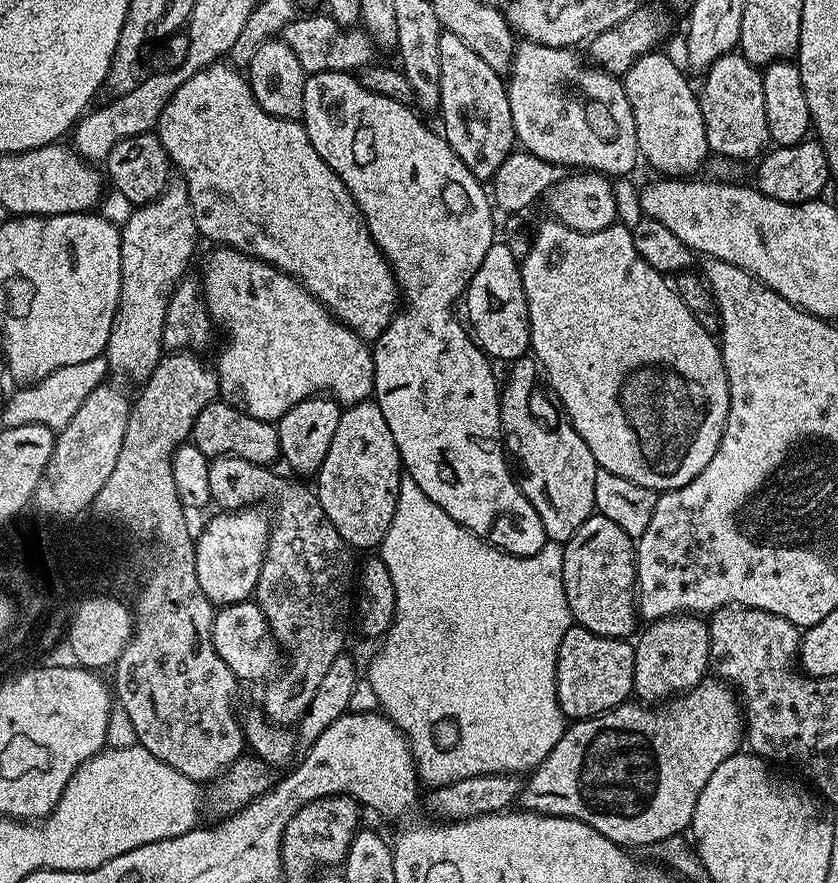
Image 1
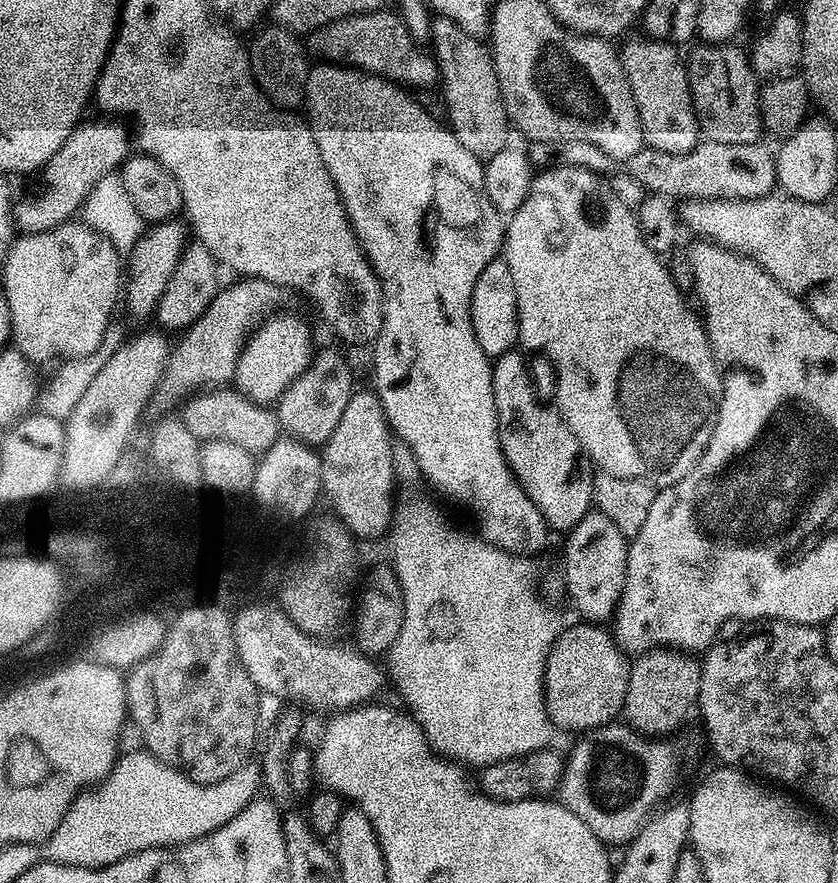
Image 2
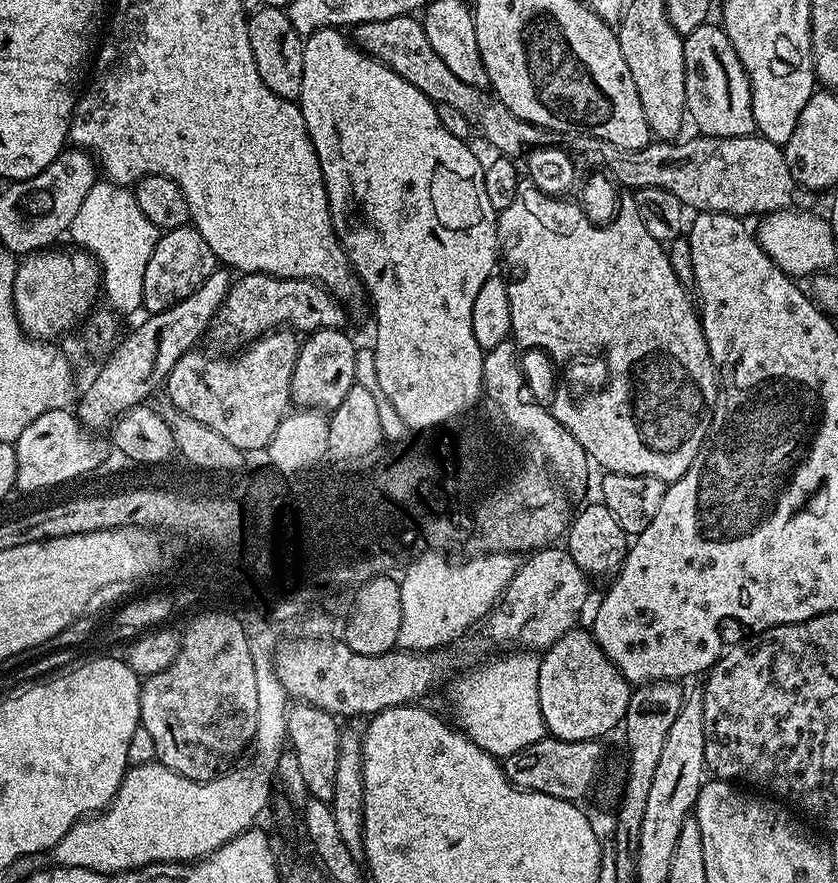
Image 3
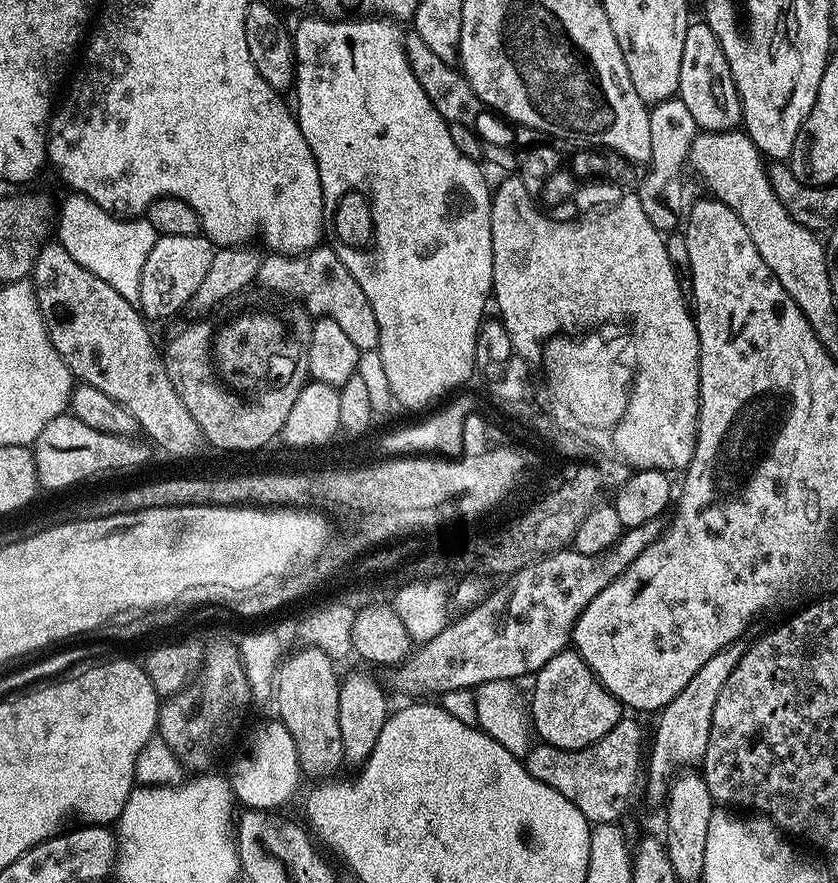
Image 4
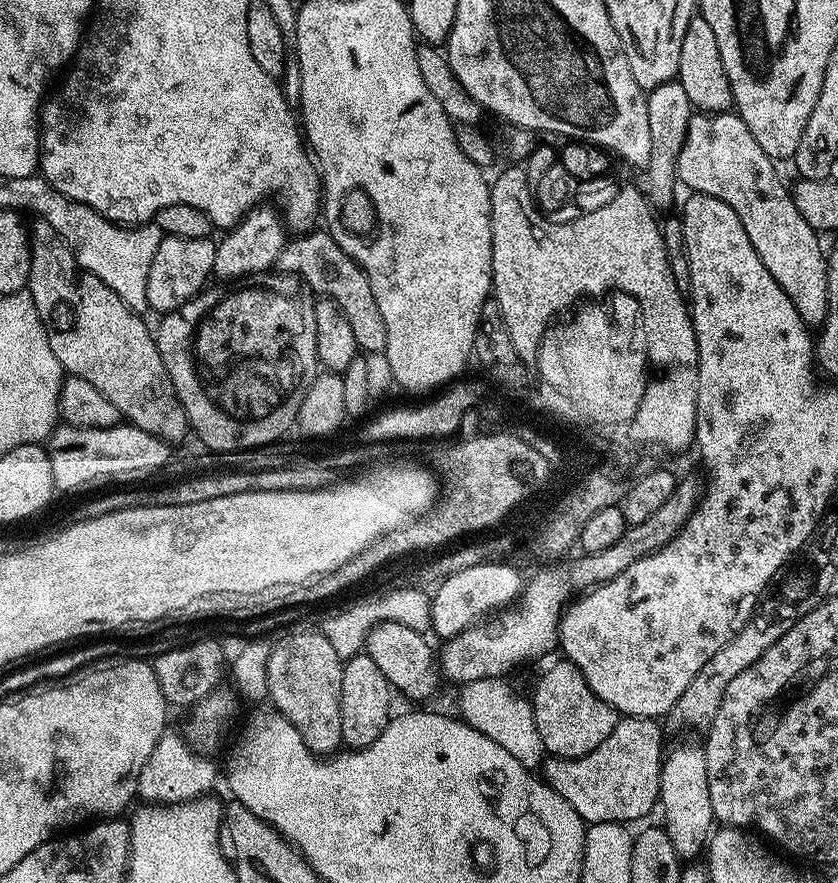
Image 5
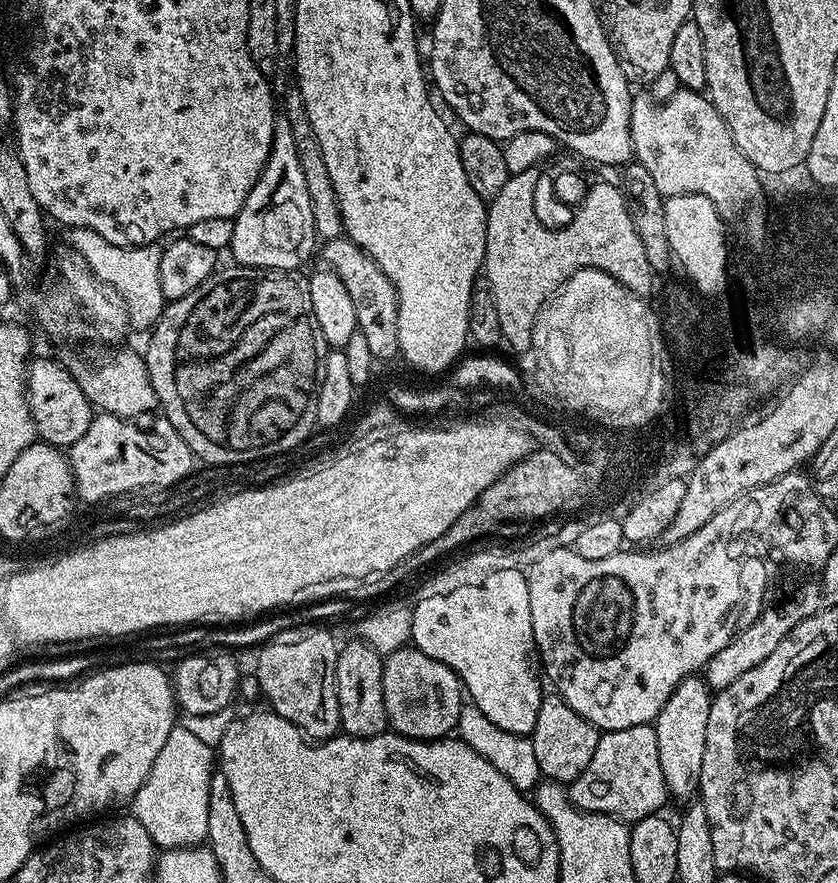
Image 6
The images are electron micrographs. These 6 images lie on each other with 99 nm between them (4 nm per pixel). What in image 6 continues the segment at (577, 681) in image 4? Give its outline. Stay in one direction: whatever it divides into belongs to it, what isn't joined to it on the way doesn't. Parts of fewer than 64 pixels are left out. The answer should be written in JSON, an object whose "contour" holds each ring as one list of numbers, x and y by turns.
{"contour":[[545,695,540,701,540,709,536,715,536,725,534,730,530,733,530,739,534,746,535,757,538,760,538,766,541,773,545,777,547,775,552,782,571,782,578,778,578,774,582,774,582,770,586,770,590,766,590,762,594,758,594,750,598,746,601,733,598,729,582,716,582,714,575,712,568,700,563,695,557,696]]}

